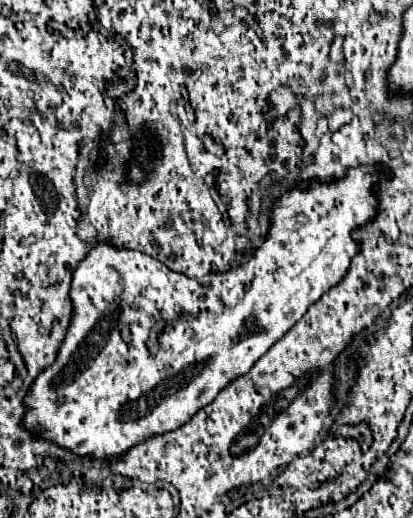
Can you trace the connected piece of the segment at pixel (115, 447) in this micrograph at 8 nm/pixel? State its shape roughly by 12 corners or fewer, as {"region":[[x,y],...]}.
{"region":[[379,163],[269,205],[197,281],[95,243],[23,427],[117,459],[339,285]]}

